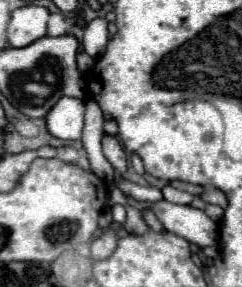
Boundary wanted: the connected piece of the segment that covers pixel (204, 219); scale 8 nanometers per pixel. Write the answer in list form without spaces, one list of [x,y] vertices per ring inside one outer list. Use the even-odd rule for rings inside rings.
[[[161,200],[153,204],[153,212],[167,232],[185,238],[199,248],[217,246],[219,228],[203,210]]]

